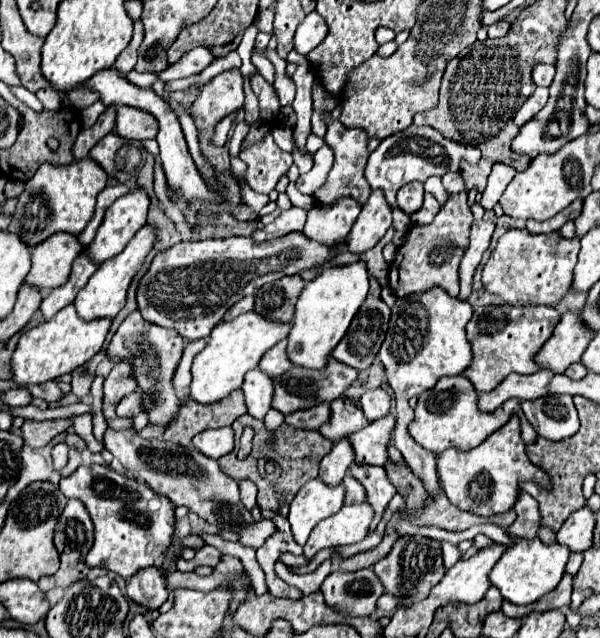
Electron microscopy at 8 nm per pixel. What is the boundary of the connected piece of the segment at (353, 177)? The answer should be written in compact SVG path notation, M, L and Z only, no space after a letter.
M323 112L323 120L327 124L324 141L334 152L334 163L329 176L327 176L327 182L313 196L320 204L333 204L341 196L353 196L357 202L365 204L369 194L371 194L371 186L367 184L367 180L363 176L367 156L369 156L369 152L367 152L367 134L359 128L345 128L339 120L331 118L331 112Z

